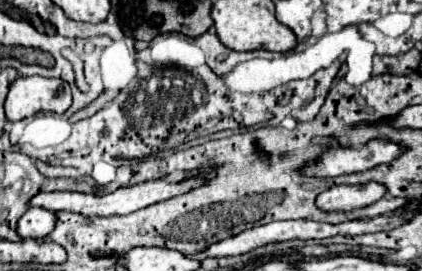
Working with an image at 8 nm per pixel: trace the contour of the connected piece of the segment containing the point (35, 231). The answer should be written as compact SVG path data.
M31 207L21 219L19 219L19 235L23 239L43 239L47 237L57 223L55 211L45 211L43 207Z

